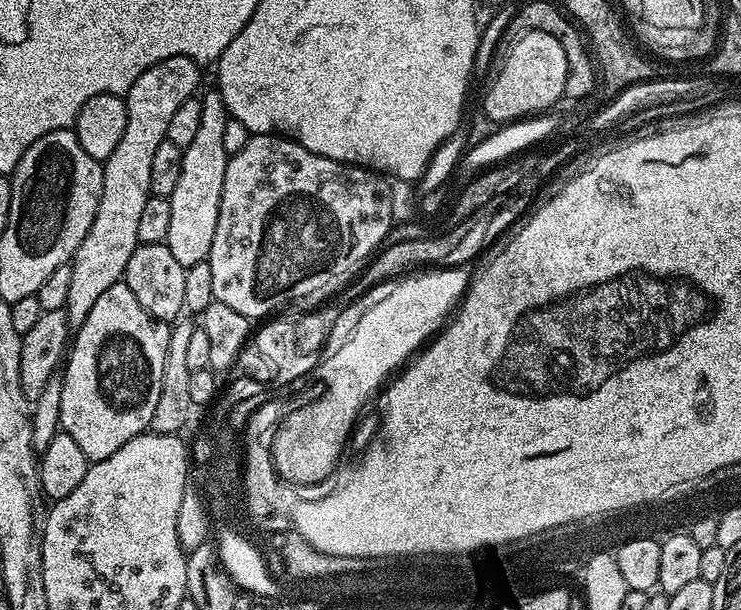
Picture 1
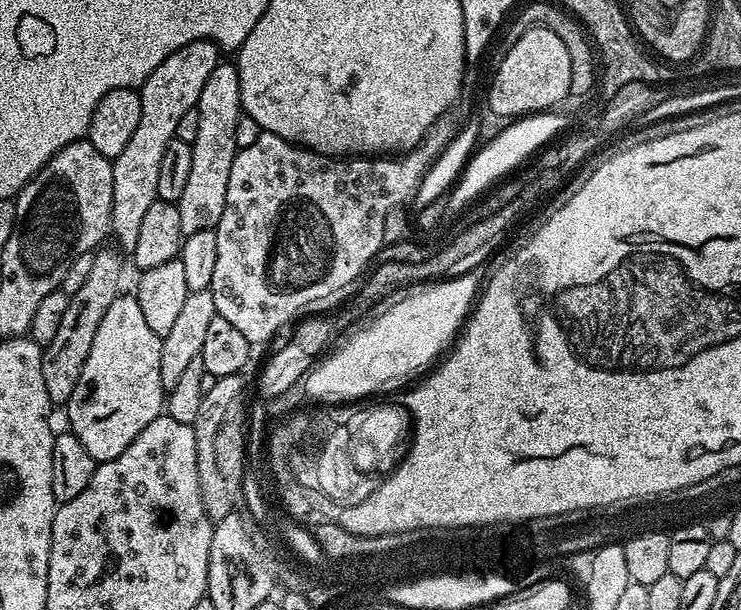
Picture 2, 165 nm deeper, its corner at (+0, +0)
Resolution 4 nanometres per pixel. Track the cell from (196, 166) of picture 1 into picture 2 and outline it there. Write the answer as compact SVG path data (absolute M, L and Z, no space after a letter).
M235 63L217 64L210 78L206 78L206 86L202 86L202 94L194 111L198 114L198 138L194 138L191 145L194 163L190 168L186 190L178 202L185 234L207 228L215 229L216 223L222 218L222 210L226 210L226 188L230 186L230 168L234 166L238 151L236 131L242 115L240 74Z

